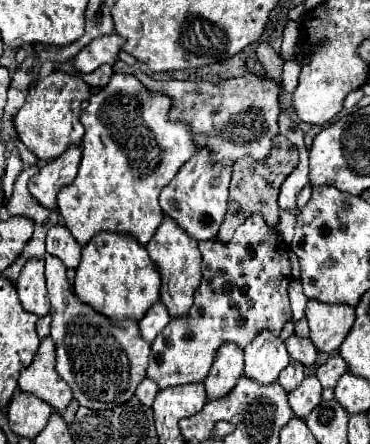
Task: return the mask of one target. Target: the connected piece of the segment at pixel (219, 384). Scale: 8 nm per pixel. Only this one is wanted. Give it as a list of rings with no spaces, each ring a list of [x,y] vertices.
[[[224,343],[216,353],[212,369],[204,379],[208,399],[224,397],[238,381],[244,371],[244,355],[236,343]]]

